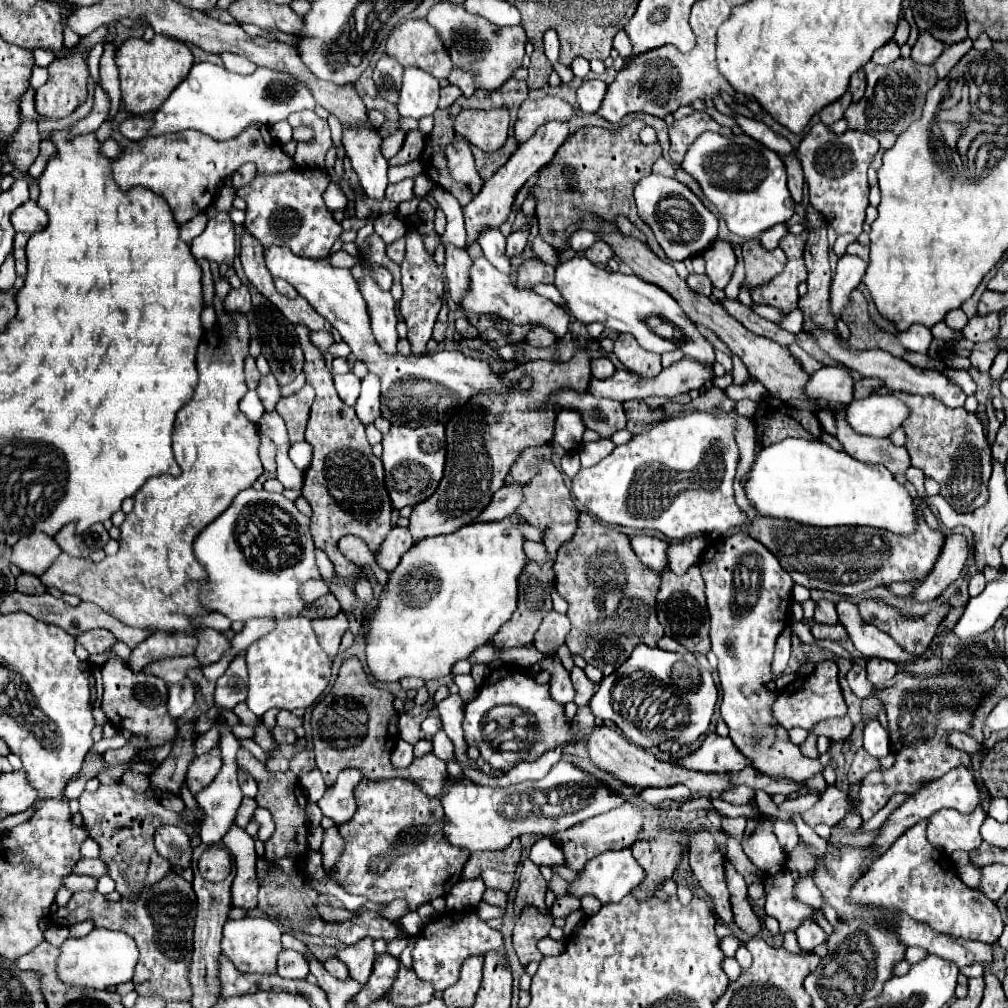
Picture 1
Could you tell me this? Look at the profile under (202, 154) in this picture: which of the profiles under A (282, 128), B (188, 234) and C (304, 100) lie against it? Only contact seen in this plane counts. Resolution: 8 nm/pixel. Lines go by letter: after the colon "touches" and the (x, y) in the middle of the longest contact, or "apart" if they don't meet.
A: touches (273, 137)
B: touches (194, 216)
C: touches (208, 134)

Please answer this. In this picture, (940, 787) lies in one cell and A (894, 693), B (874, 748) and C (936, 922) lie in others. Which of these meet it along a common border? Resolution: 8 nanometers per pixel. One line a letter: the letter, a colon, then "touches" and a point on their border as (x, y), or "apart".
A: touches (950, 770)
B: apart
C: touches (899, 835)

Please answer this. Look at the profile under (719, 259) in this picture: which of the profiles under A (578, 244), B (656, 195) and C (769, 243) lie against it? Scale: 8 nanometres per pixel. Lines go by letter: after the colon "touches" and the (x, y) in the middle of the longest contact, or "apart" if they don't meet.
A: apart
B: touches (710, 246)
C: apart

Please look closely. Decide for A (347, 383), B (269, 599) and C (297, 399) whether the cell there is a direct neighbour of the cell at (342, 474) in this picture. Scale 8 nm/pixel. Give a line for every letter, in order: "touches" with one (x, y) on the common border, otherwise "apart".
A: touches (340, 397)
B: touches (311, 535)
C: touches (310, 407)

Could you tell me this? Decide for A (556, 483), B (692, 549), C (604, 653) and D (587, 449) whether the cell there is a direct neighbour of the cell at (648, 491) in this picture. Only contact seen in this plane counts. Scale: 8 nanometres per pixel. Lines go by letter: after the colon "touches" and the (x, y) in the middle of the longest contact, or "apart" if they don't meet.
A: touches (573, 497)
B: touches (689, 537)
C: touches (596, 518)
D: touches (600, 460)

